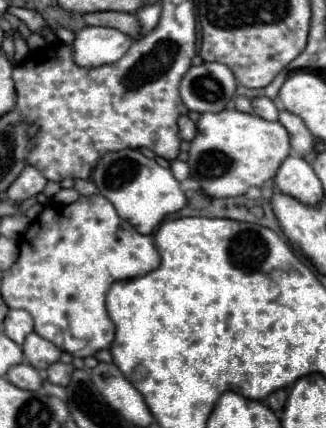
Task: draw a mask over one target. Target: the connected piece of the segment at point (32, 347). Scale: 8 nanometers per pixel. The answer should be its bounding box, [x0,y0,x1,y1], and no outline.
[23,332,61,370]

